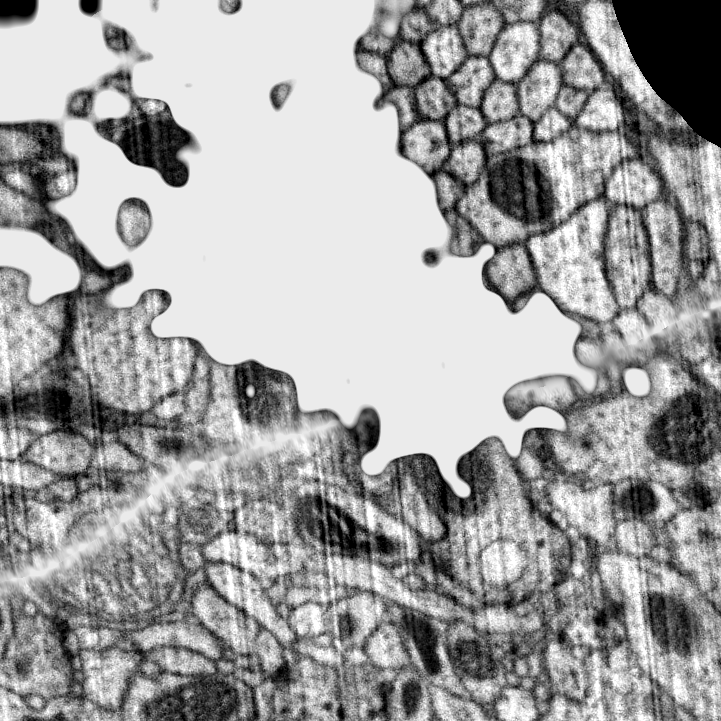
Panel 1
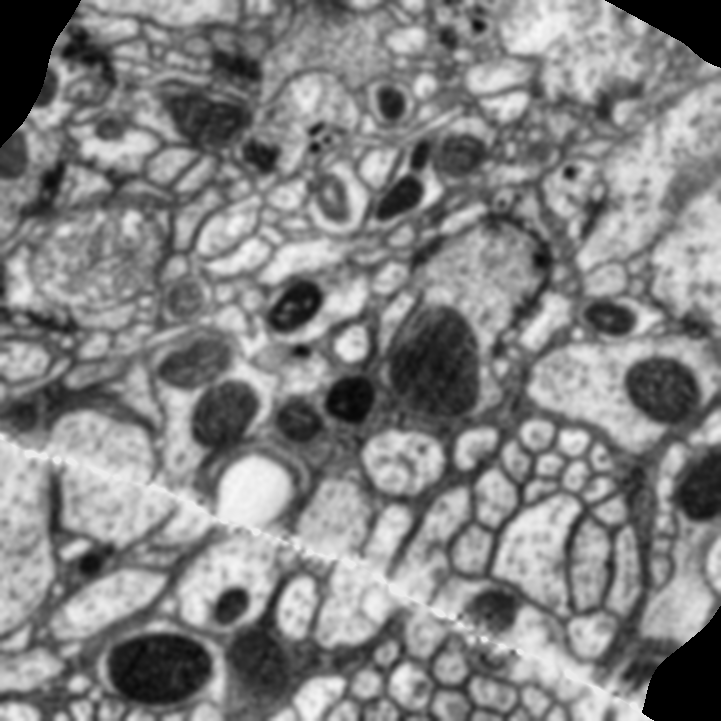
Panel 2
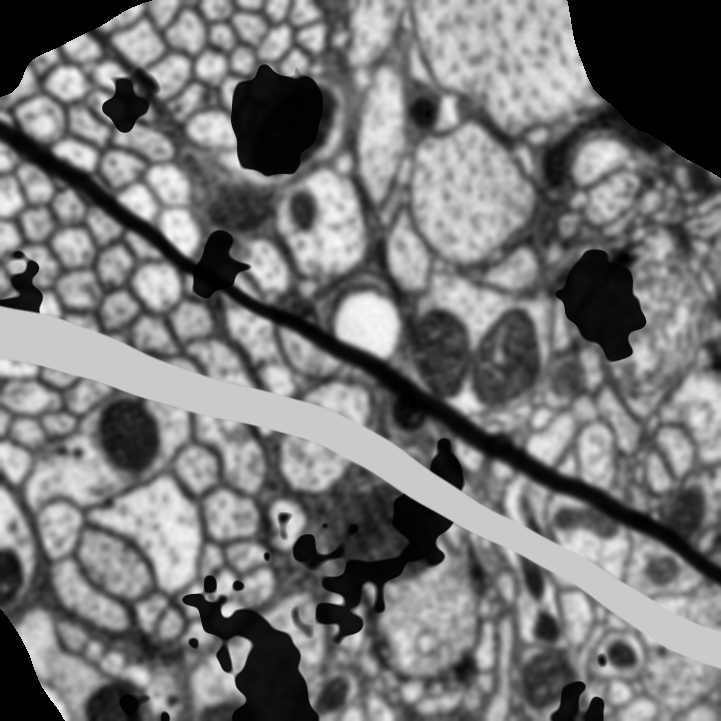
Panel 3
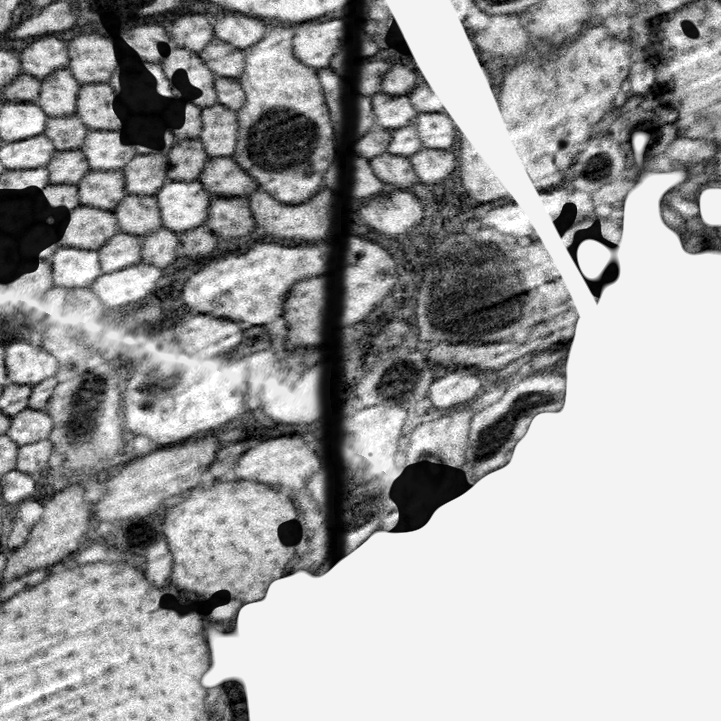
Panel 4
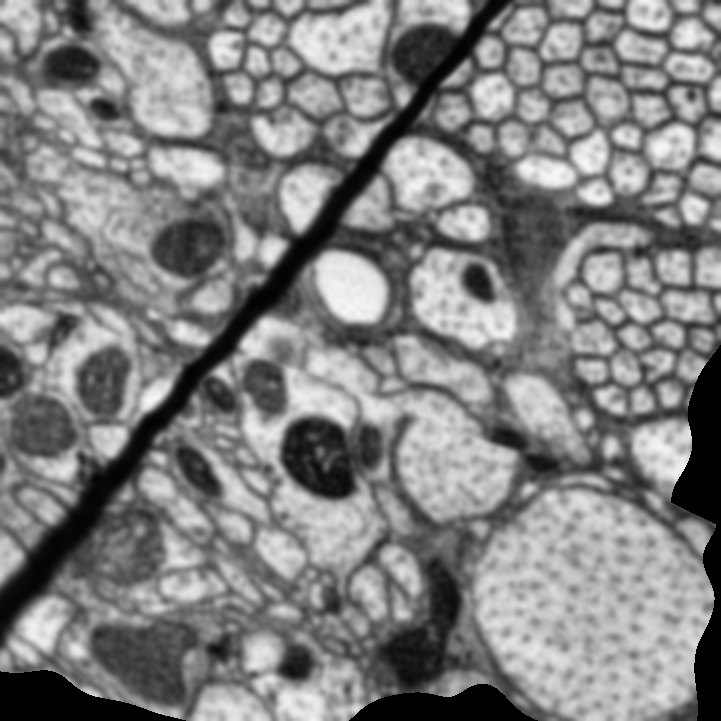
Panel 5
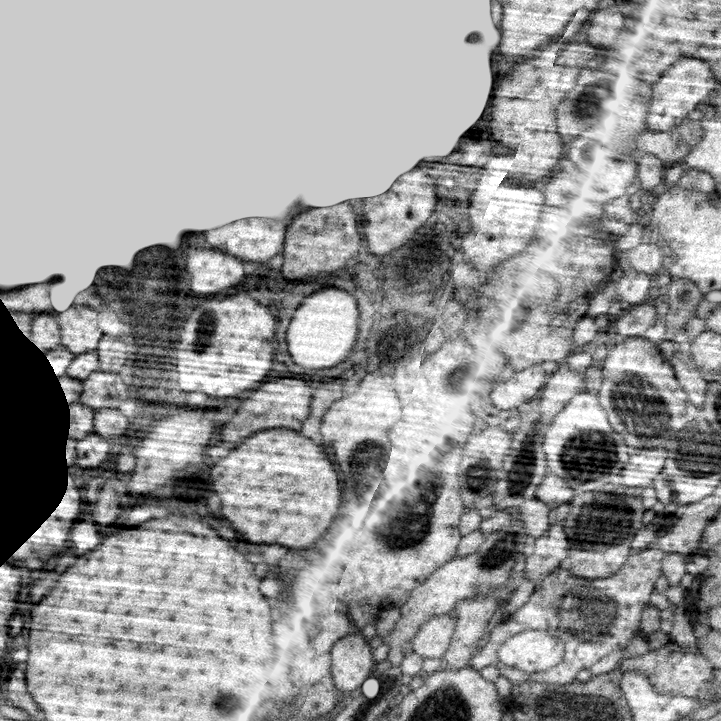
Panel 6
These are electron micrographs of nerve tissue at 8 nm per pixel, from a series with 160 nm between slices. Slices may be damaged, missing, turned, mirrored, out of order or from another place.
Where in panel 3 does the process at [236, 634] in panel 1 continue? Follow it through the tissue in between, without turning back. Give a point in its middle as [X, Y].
[629, 432]

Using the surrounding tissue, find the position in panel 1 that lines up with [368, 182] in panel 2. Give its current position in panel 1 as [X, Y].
[383, 637]

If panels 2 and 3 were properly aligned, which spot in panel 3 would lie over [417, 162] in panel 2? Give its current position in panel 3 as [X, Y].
[558, 638]

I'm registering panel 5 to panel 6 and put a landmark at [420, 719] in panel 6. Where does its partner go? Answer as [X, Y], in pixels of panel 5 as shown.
[310, 653]

